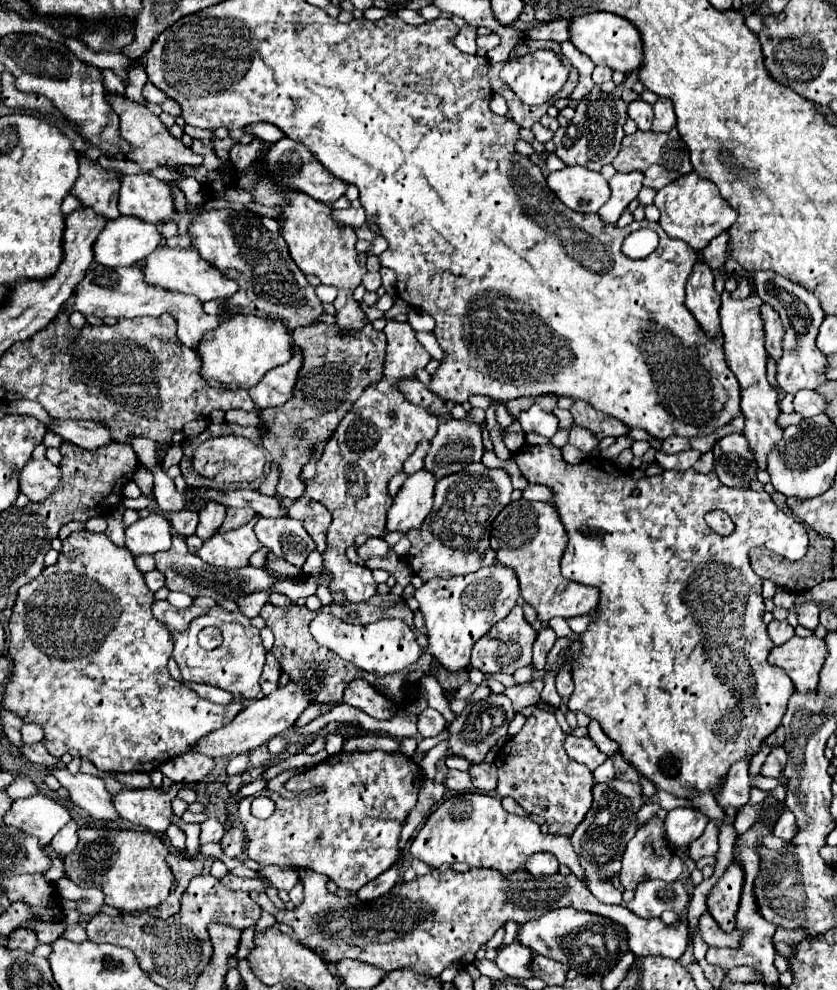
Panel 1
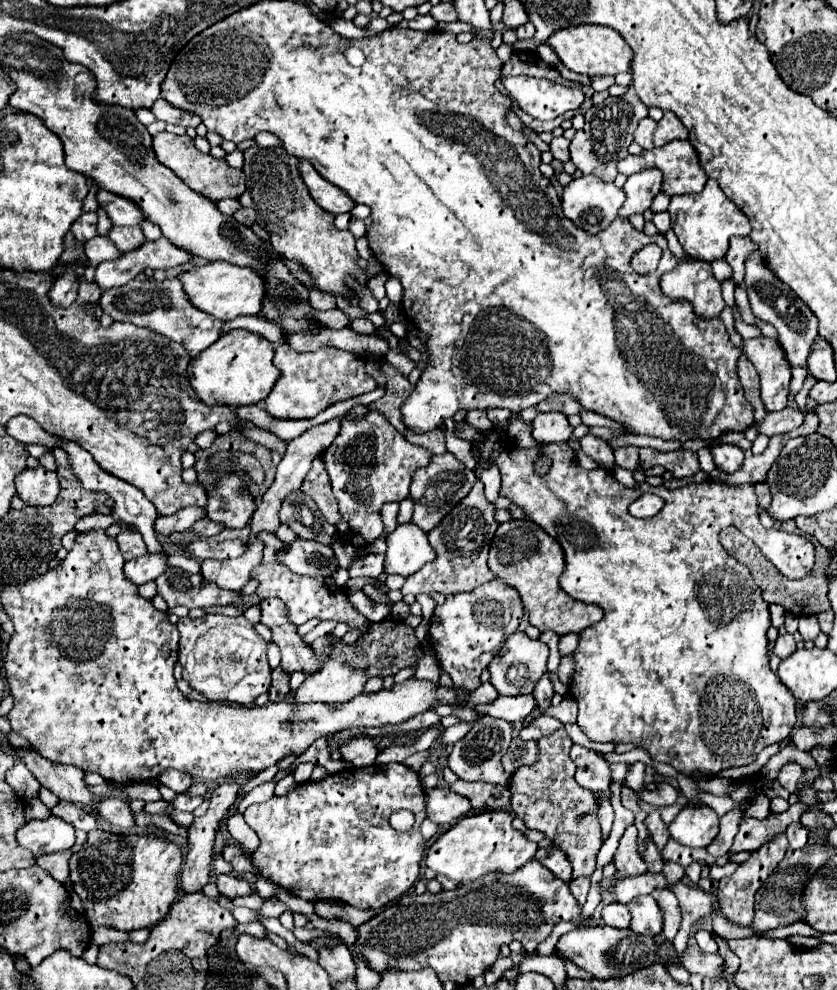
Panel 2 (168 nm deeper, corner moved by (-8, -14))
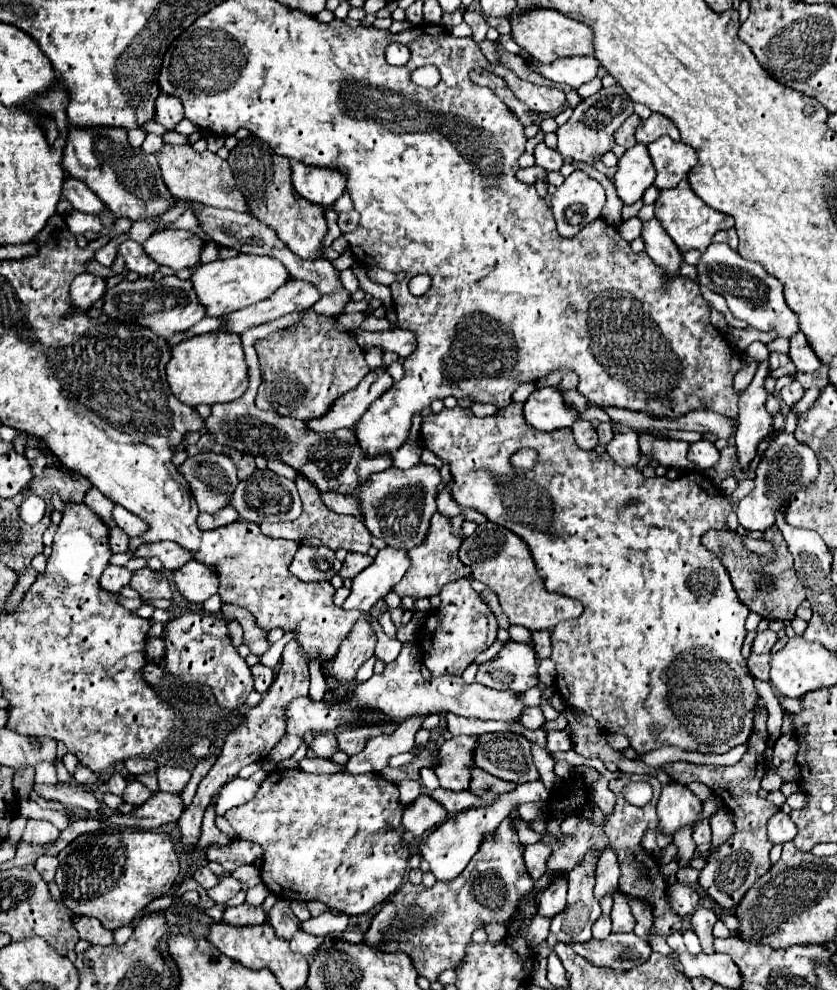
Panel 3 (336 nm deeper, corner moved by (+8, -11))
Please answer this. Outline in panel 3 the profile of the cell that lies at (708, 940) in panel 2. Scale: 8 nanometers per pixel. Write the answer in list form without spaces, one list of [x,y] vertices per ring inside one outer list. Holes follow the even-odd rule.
[[[686,929],[686,931],[684,931],[684,943],[686,943],[686,949],[688,949],[692,955],[696,955],[696,953],[702,951],[702,949],[700,949],[700,943],[698,943],[698,937],[696,937],[696,933],[694,933],[692,929]]]

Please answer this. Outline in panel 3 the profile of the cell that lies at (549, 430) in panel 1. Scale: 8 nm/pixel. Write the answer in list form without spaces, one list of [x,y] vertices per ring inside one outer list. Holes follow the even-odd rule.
[[[544,387],[532,391],[524,403],[524,419],[538,431],[554,431],[570,427],[578,419],[578,413],[564,405],[562,393],[556,393],[552,387]]]

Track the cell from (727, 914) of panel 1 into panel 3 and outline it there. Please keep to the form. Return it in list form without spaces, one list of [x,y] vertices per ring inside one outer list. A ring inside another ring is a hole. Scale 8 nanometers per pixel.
[[[762,709],[760,717],[756,717],[756,733],[752,733],[752,741],[746,743],[748,751],[732,767],[692,765],[692,763],[684,763],[684,761],[664,765],[664,771],[670,773],[678,783],[684,783],[684,785],[690,781],[706,783],[736,817],[736,833],[726,841],[726,845],[722,845],[722,849],[716,849],[708,857],[708,863],[700,871],[700,879],[698,879],[698,883],[702,885],[706,895],[710,895],[726,911],[734,909],[740,903],[740,899],[744,897],[744,893],[754,885],[754,881],[758,877],[762,877],[772,865],[768,859],[772,843],[766,837],[766,823],[778,811],[778,807],[772,805],[768,799],[758,797],[760,779],[764,775],[764,749],[766,749],[766,741],[768,741],[766,717],[768,717],[768,713],[766,713],[766,709]]]

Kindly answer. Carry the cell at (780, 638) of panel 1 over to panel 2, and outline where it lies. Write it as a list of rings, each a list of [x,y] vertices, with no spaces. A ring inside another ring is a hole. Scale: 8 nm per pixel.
[[[786,632],[786,634],[778,636],[778,640],[776,640],[776,644],[774,644],[774,654],[776,654],[776,656],[780,656],[780,658],[784,660],[784,658],[788,658],[794,650],[796,650],[796,640],[794,640],[792,634]]]

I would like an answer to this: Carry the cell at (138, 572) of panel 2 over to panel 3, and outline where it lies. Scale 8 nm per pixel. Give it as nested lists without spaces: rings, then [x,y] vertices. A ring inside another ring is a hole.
[[[108,565],[100,577],[102,589],[108,589],[112,593],[118,593],[122,587],[126,587],[132,579],[132,571],[128,571],[122,565]]]

